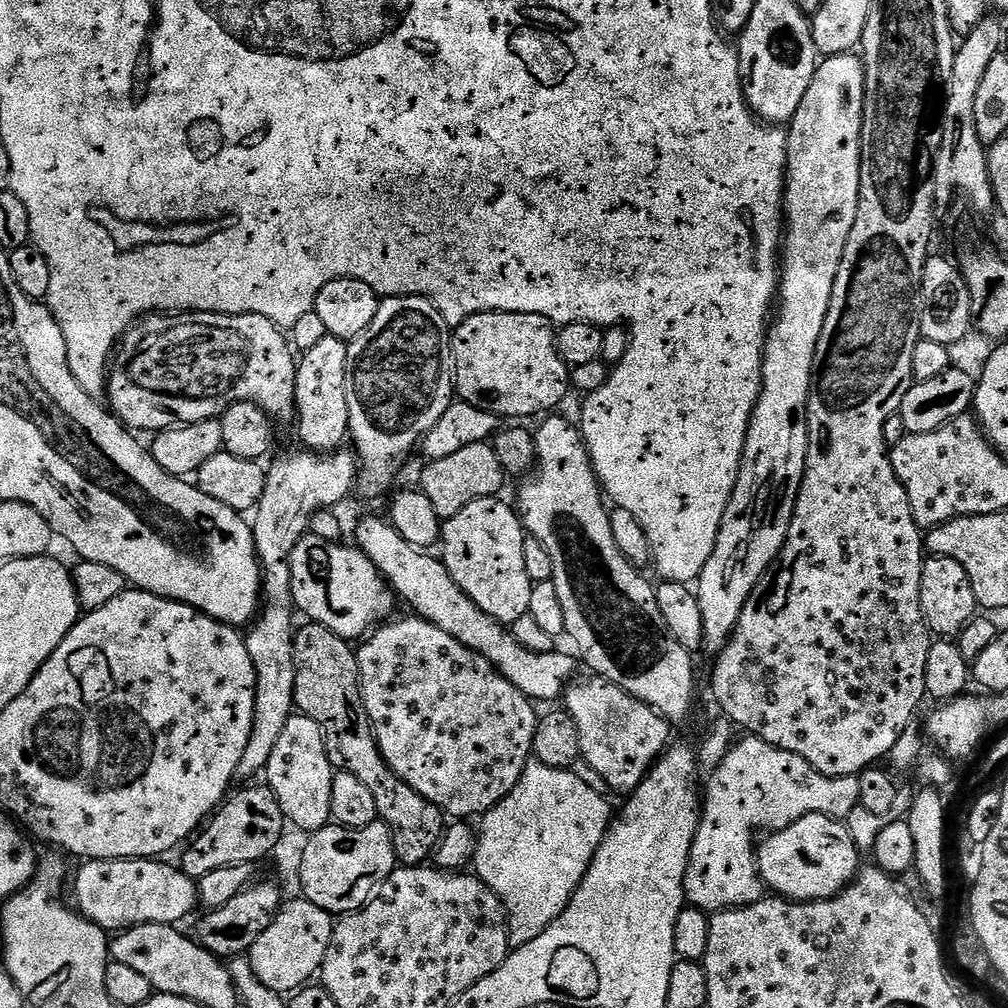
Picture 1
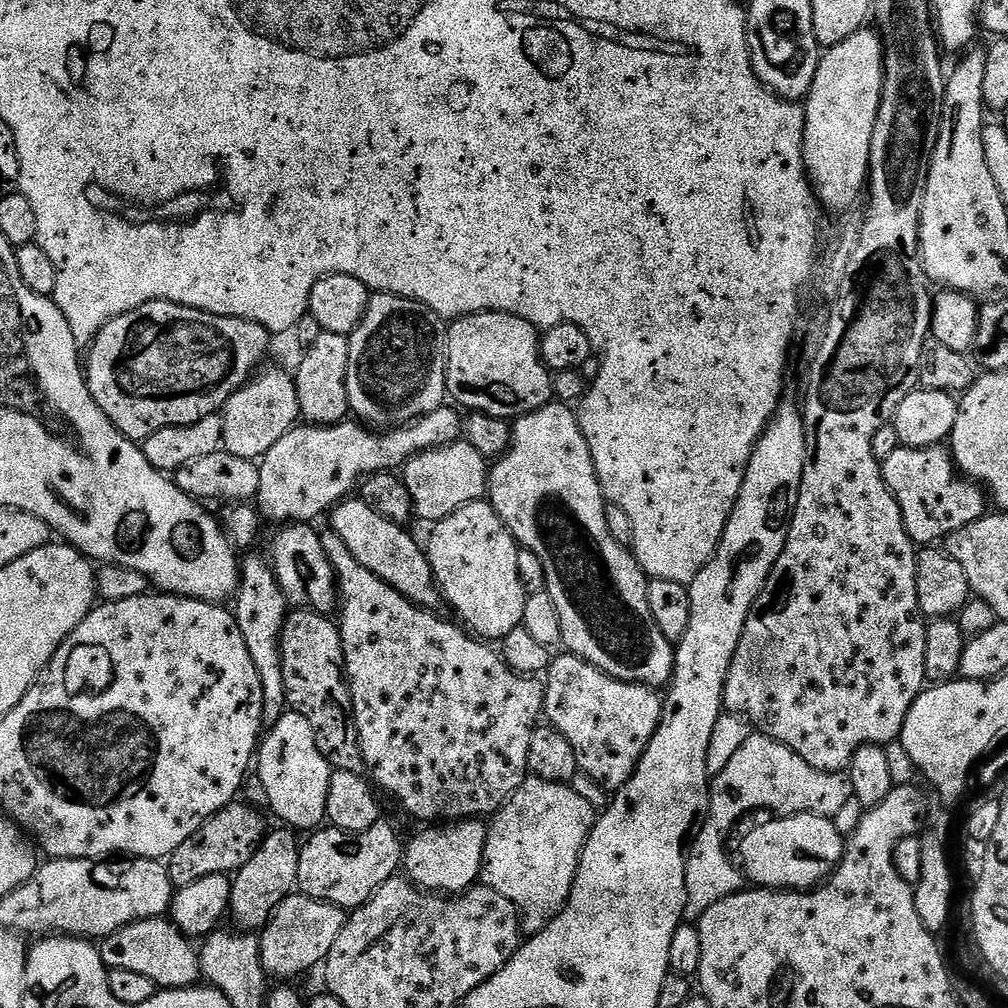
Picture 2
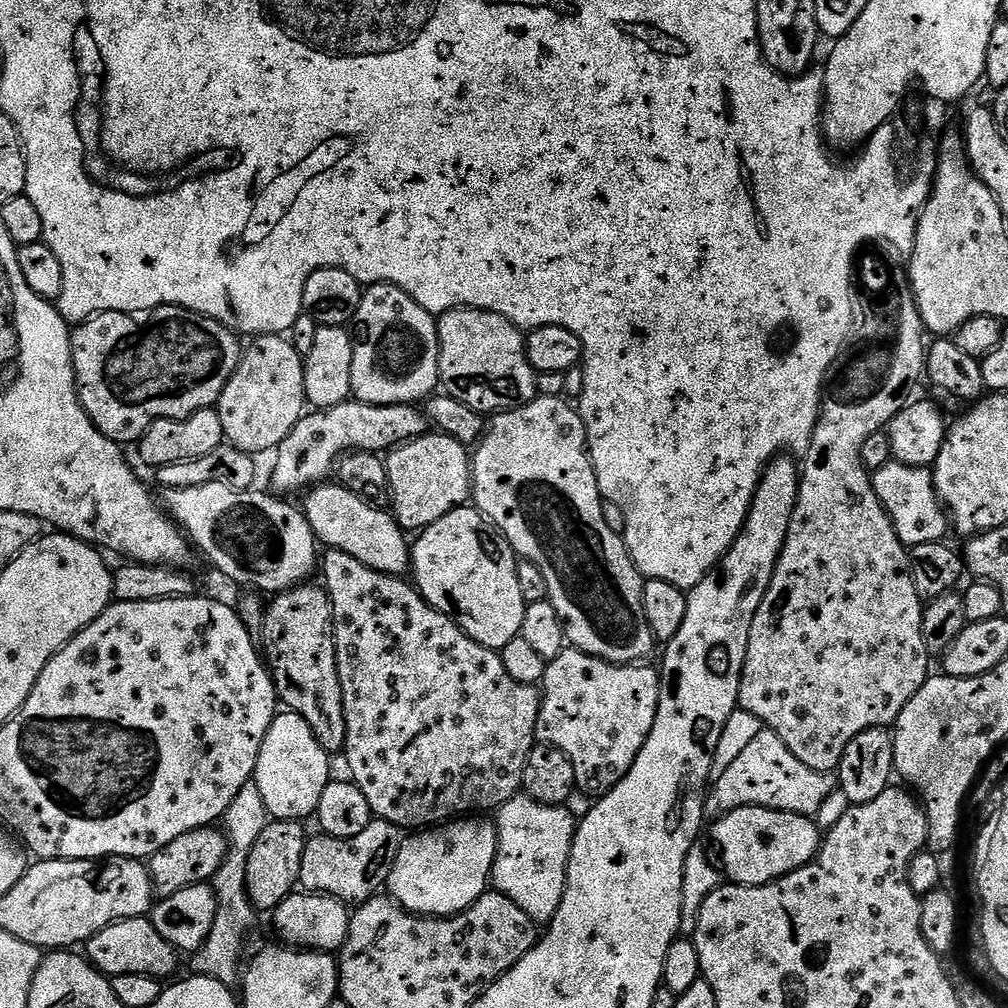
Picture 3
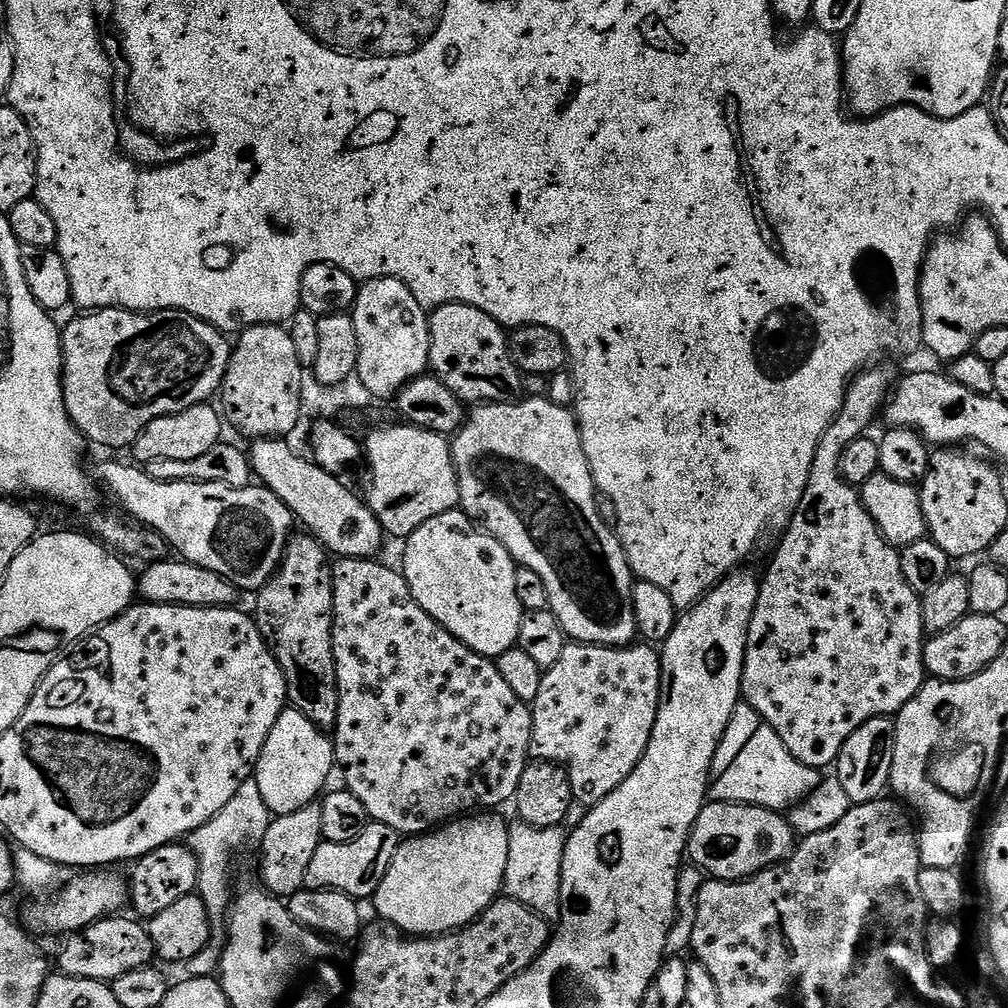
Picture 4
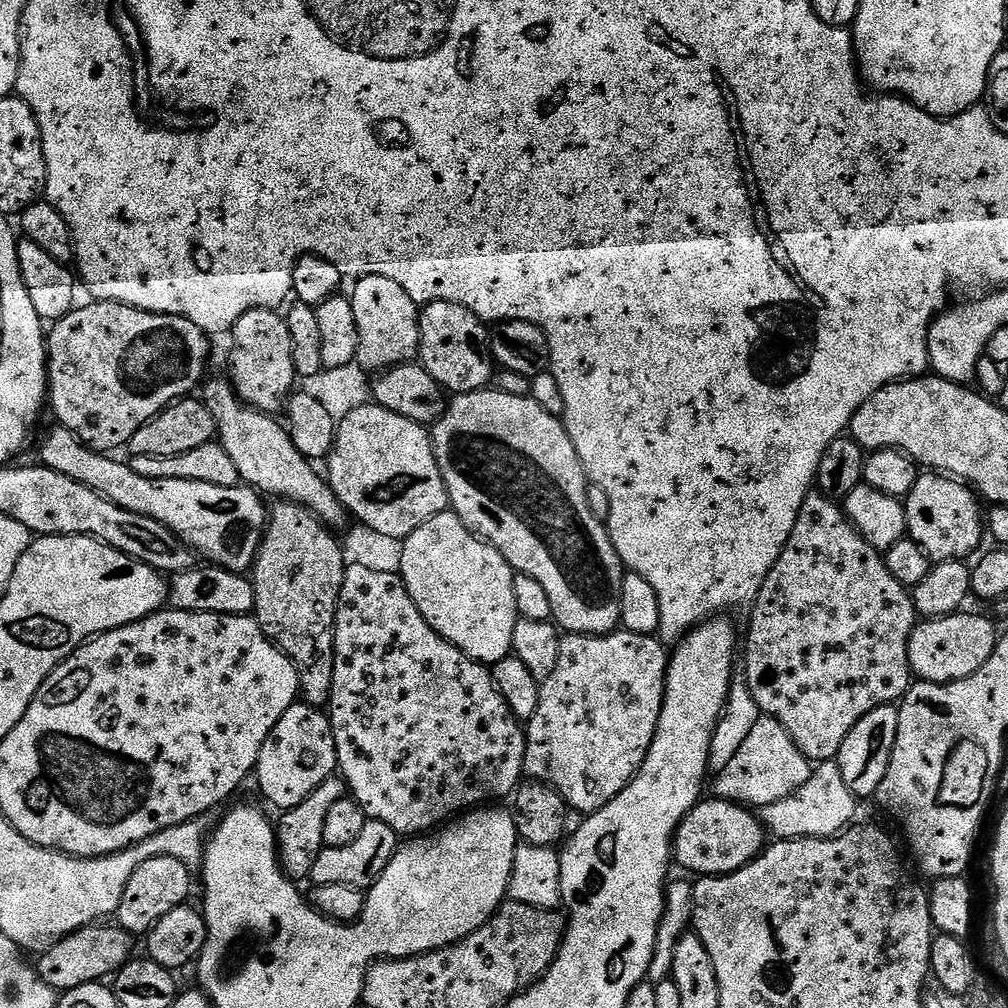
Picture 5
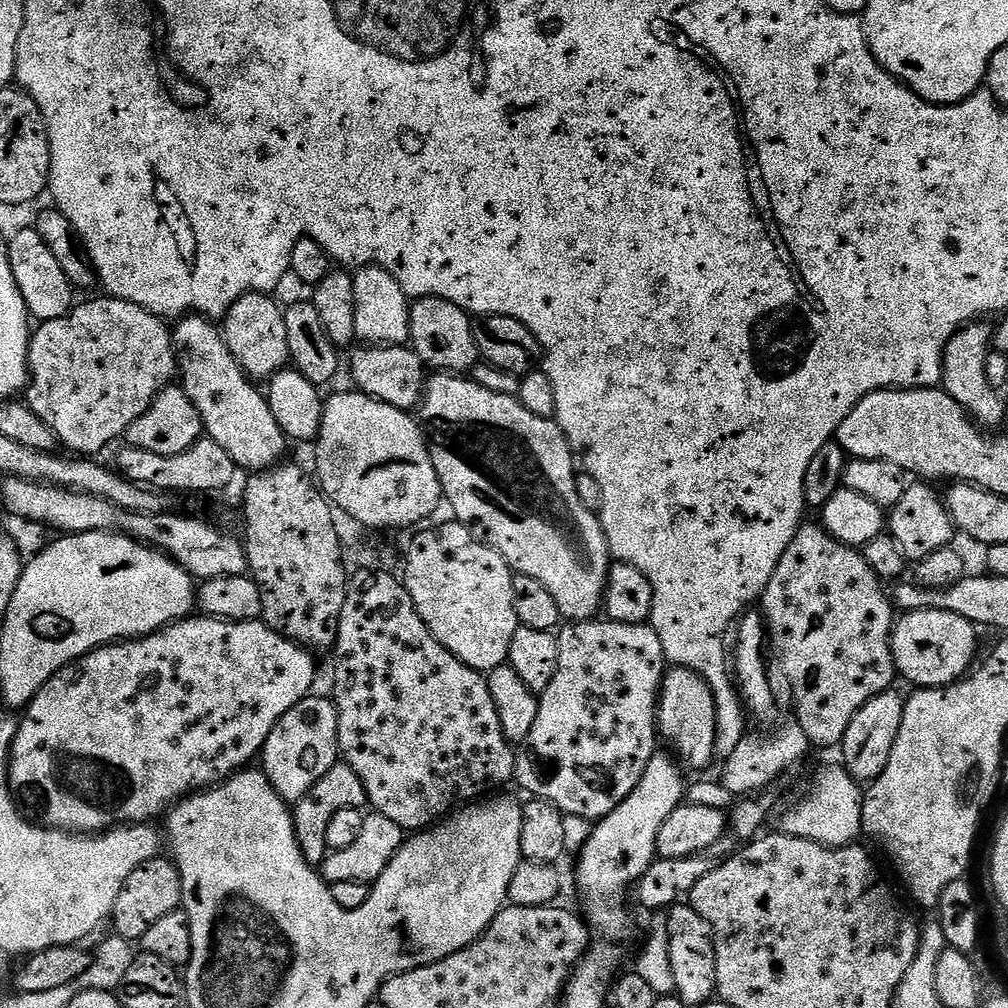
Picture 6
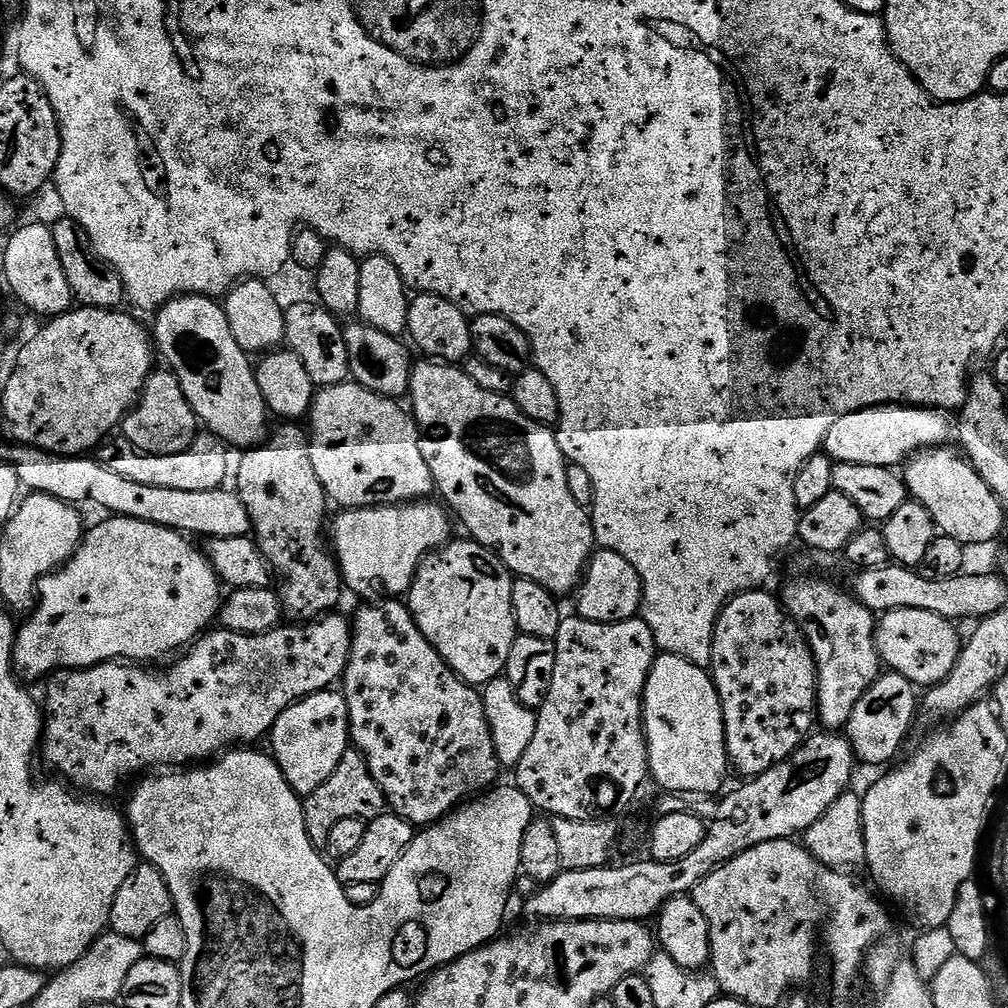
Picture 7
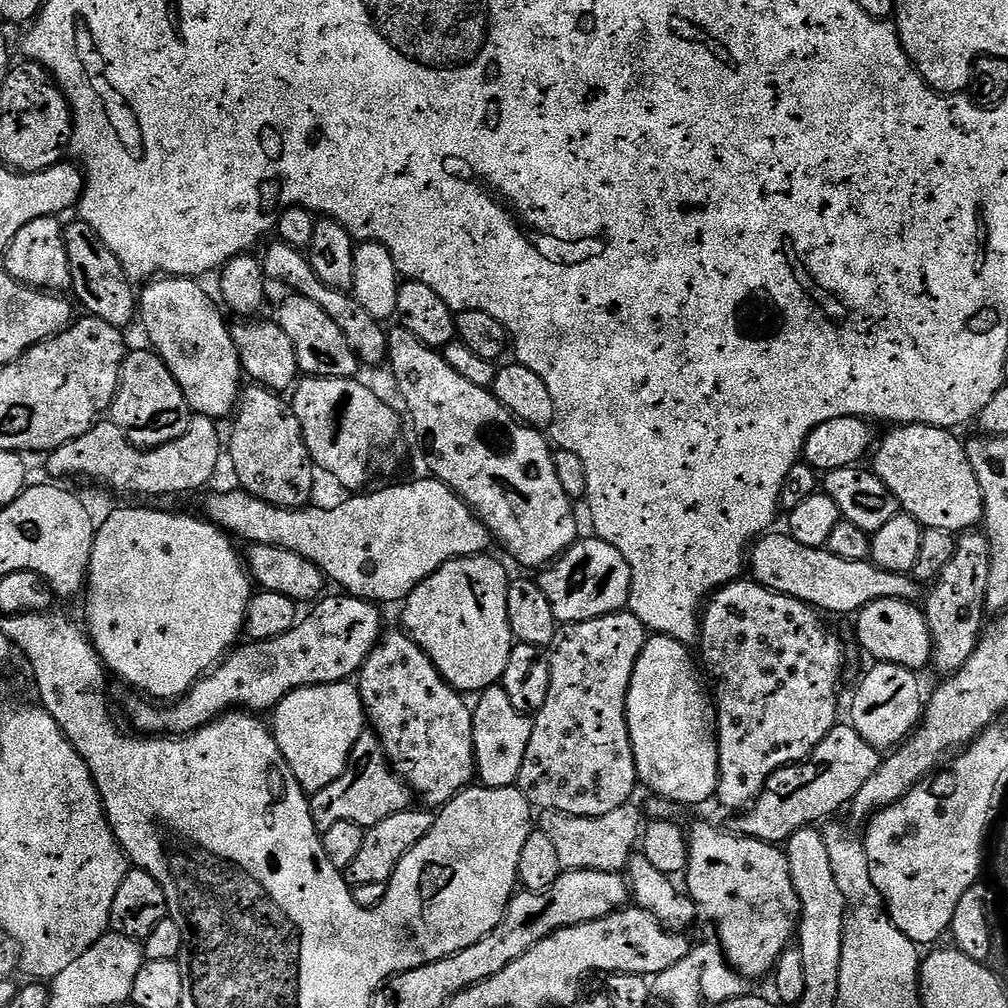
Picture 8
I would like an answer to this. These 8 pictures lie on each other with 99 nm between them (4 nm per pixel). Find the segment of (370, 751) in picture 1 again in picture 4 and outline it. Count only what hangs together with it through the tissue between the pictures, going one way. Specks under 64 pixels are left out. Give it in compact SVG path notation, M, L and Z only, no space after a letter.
M293 535L276 573L255 593L254 619L278 666L282 666L288 704L320 728L332 730L338 718L338 678L332 649L333 561L315 536L303 535Z

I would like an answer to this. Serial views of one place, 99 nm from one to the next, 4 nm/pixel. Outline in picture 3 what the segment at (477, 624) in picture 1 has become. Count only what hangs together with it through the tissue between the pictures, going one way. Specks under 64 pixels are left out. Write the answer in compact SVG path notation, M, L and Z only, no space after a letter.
M339 482L321 483L305 496L302 511L321 545L342 550L384 576L403 577L409 571L410 544L391 511L369 504Z

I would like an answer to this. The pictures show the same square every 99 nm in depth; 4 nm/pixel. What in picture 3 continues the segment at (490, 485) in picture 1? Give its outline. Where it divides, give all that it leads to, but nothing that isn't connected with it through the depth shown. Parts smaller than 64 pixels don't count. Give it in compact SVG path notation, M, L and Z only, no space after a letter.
M443 434L420 436L417 440L409 440L407 444L399 444L387 453L388 495L390 511L396 517L397 524L405 533L416 534L429 528L438 518L450 514L456 508L463 508L469 503L472 495L472 461L470 452L465 445L454 438Z

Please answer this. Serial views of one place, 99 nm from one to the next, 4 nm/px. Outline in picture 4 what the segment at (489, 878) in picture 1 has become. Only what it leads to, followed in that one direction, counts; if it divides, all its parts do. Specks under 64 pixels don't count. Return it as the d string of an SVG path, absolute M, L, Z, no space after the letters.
M516 822L509 827L510 854L506 858L503 891L507 899L522 902L530 910L552 922L560 915L560 887L562 886L562 858L568 841L565 829L536 828L532 824Z

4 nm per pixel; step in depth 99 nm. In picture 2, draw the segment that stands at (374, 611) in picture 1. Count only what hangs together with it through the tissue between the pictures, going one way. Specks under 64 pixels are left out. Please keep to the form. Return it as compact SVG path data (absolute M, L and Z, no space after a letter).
M289 524L281 527L272 540L270 563L272 573L278 578L280 588L286 594L289 605L300 610L332 614L337 611L336 575L322 550L320 532L308 524Z

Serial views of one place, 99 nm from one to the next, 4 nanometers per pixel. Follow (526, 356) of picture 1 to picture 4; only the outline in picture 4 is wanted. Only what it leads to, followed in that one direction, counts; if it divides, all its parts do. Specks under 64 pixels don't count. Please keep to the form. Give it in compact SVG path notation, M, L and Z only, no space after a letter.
M443 304L429 315L428 329L431 371L459 400L479 406L521 399L524 376L508 349L509 333L490 314L465 304Z

